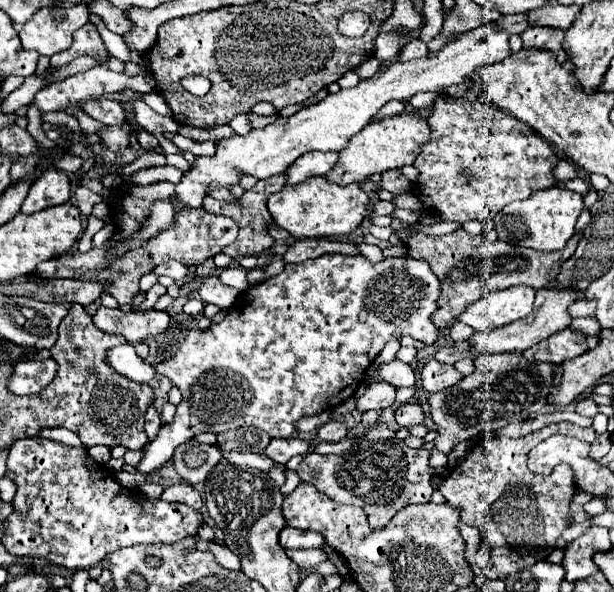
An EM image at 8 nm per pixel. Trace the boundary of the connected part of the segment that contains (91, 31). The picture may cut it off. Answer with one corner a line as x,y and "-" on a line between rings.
87,23
81,29
77,29
75,35
73,35
73,45
63,53
53,55
51,65
63,67
63,65
67,65
69,61
73,61
75,57
81,57
81,55
91,55
99,61
109,59
109,53
107,53
107,49
105,49
99,33
97,33
97,27
93,23

